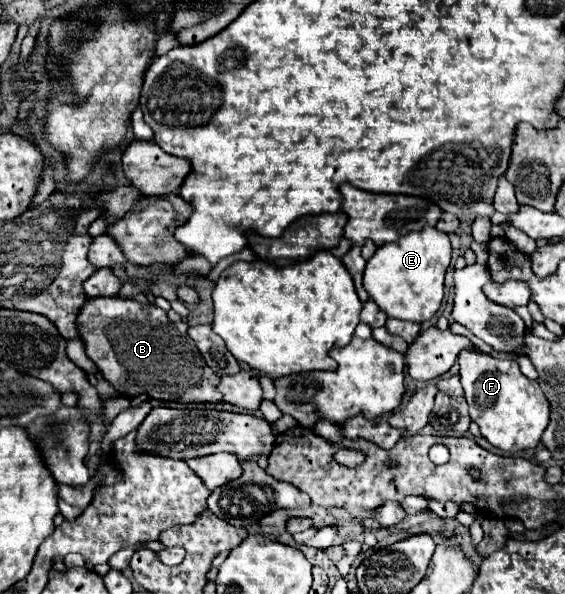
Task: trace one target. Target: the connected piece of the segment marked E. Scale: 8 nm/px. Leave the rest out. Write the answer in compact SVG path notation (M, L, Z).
M437 228L411 232L397 242L387 242L375 250L363 272L363 286L369 298L389 318L427 322L435 316L443 300L443 278L451 262L451 244L447 234Z

